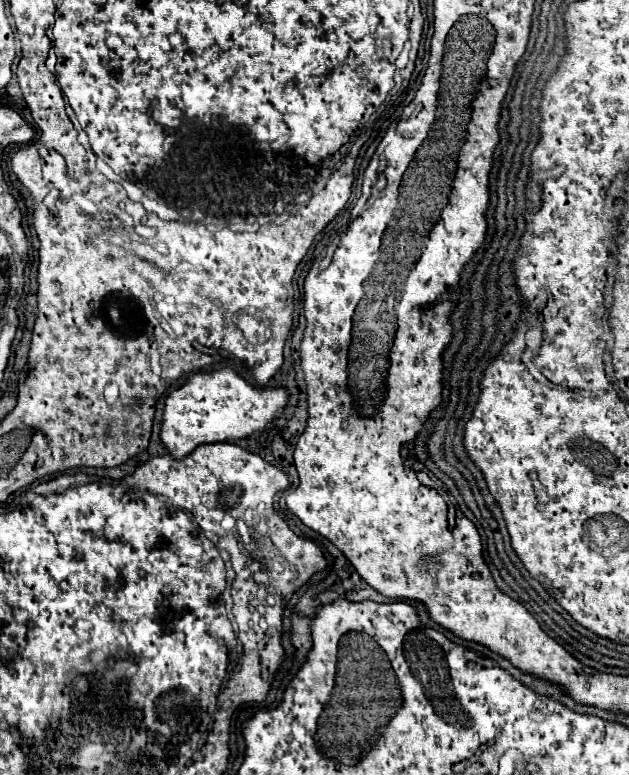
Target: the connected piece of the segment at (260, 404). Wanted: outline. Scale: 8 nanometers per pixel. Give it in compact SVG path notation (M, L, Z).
M232 368L192 374L184 386L170 392L166 398L160 438L174 458L182 458L200 444L230 442L250 436L252 432L264 428L272 418L276 418L284 410L286 402L288 398L284 390L252 386Z

